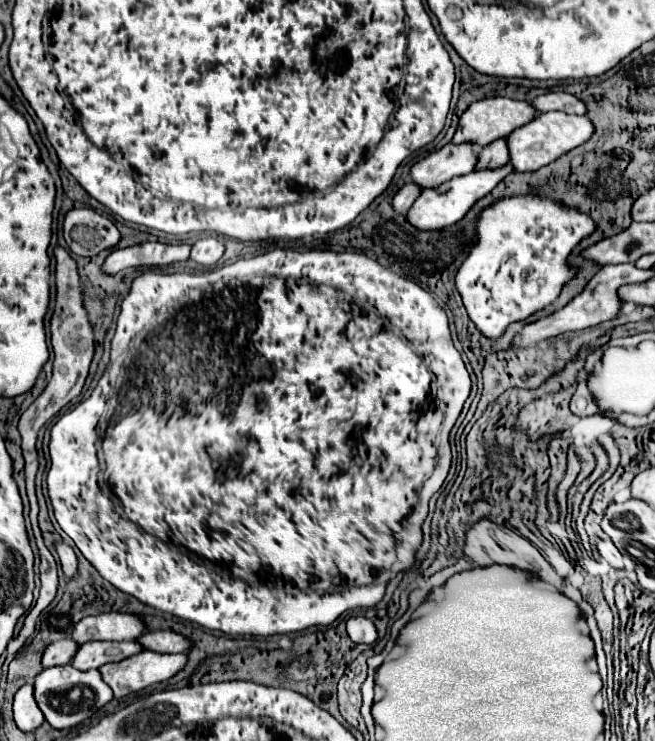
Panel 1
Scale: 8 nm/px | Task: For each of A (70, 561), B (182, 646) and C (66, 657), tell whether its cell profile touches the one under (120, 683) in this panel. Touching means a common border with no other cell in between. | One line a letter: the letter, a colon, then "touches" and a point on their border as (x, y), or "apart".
A: apart
B: touches (165, 653)
C: apart

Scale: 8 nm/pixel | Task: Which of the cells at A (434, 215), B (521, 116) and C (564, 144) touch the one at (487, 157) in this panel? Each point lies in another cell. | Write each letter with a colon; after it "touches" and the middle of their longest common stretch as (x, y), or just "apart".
A: touches (492, 168)
B: touches (492, 141)
C: touches (508, 149)

